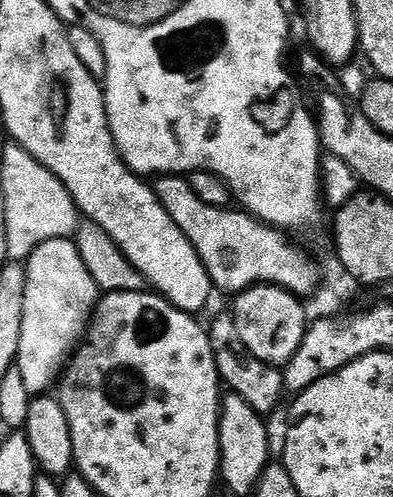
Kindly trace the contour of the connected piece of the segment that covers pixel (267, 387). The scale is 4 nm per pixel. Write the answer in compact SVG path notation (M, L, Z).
M225 311L222 317L217 317L207 329L211 351L215 355L217 372L221 374L221 380L232 392L238 393L256 413L270 415L281 405L281 396L286 396L284 372L276 365L263 363L263 359L255 359L247 347L243 347L243 338L239 336L239 327L235 327L235 319L232 312Z

